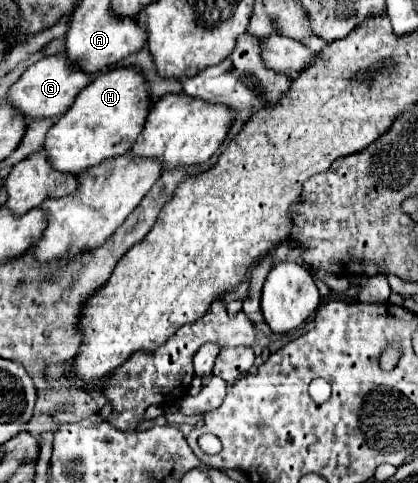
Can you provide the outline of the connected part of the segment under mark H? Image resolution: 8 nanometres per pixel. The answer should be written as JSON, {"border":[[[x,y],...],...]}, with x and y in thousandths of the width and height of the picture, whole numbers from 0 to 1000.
{"border":[[[273,141],[234,153],[182,199],[167,228],[115,269],[105,315],[115,319],[120,344],[139,356],[187,364],[215,344],[234,344],[263,327],[301,319],[340,273],[354,228],[359,203],[330,141]]]}

